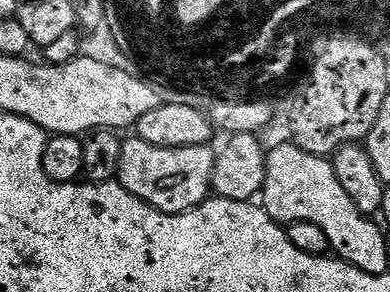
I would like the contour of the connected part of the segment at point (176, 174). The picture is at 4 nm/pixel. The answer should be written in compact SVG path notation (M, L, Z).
M138 137L124 138L117 182L133 197L166 215L180 215L201 206L212 194L215 151L206 147L158 147Z

